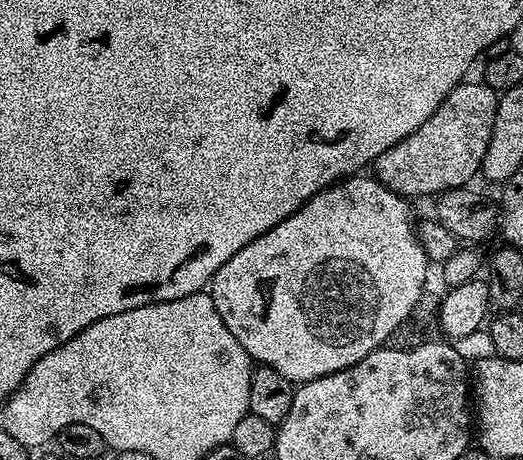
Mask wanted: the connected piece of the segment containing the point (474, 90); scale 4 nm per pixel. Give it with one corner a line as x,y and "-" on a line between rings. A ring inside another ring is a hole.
484,81
462,82
415,132
411,132
411,136
387,148
387,152
372,163
371,170
377,181
410,200
425,198
428,194
440,196
446,190
468,187
472,183
469,181
478,177
483,156
487,156
487,140
491,140
498,97
498,91
485,85

